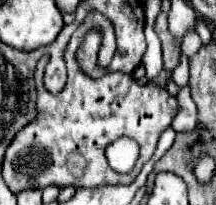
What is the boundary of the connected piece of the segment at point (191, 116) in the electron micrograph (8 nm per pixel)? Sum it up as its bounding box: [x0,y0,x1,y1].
[171,87,197,133]

